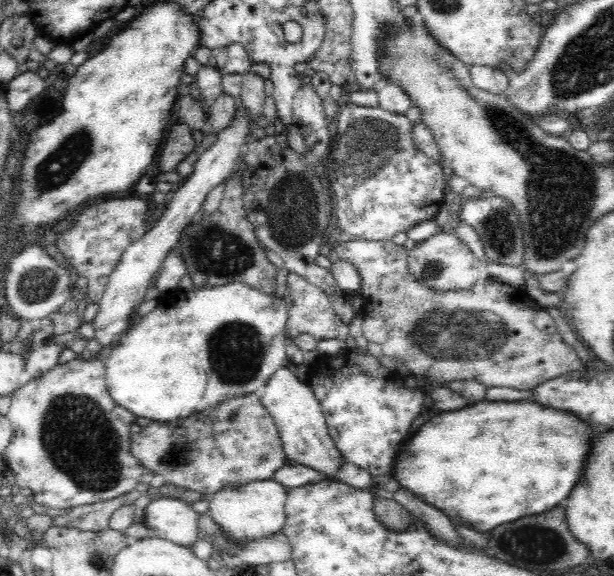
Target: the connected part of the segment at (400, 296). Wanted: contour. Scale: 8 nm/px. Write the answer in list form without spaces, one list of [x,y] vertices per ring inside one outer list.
[[[354,238],[336,245],[334,259],[352,262],[360,274],[362,335],[368,342],[378,343],[384,356],[398,359],[413,375],[420,373],[438,382],[475,379],[487,388],[511,387],[524,391],[587,366],[558,334],[547,308],[536,303],[526,291],[485,275],[465,290],[434,291],[416,281],[408,271],[408,254],[408,246],[396,245],[392,240],[376,242]]]

